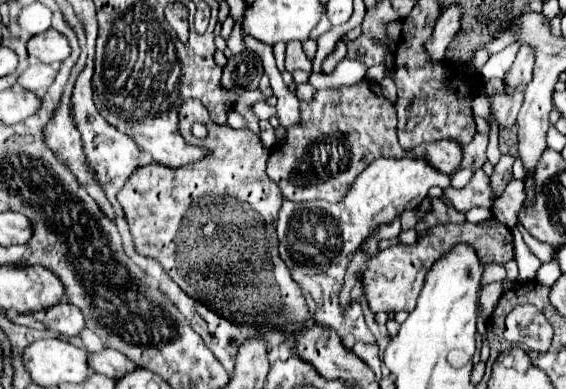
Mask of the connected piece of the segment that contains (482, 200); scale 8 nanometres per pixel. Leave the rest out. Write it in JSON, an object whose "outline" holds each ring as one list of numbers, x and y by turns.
{"outline":[[475,170,471,182,465,188,461,188,461,190,447,188,447,190,443,190,443,194,453,204,453,208,457,208,459,212,467,212,473,206,491,210,497,200,493,190,489,188,489,176,483,170]]}

